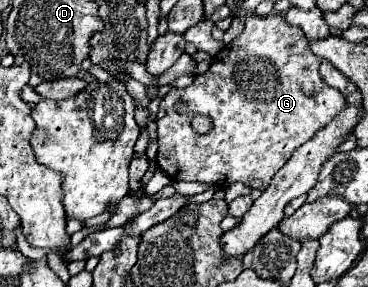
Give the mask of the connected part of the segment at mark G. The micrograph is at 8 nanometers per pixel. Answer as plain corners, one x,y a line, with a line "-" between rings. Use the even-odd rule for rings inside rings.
245,16
245,32
229,42
213,60
205,74
195,76
195,82
187,88
173,88
167,92
159,104
165,110
165,116
157,120
157,164
171,176
171,180
189,180
189,182
207,182
213,186
231,186
243,182
245,186
265,190
275,172
291,158
291,154
309,142
323,126
337,118
347,106
345,96
329,88
319,76
321,58
307,50
307,38
299,26
287,26
283,16
-
183,98
189,102
185,114
177,114
173,104
-
195,116
209,116
213,126
207,134
193,130
191,120

